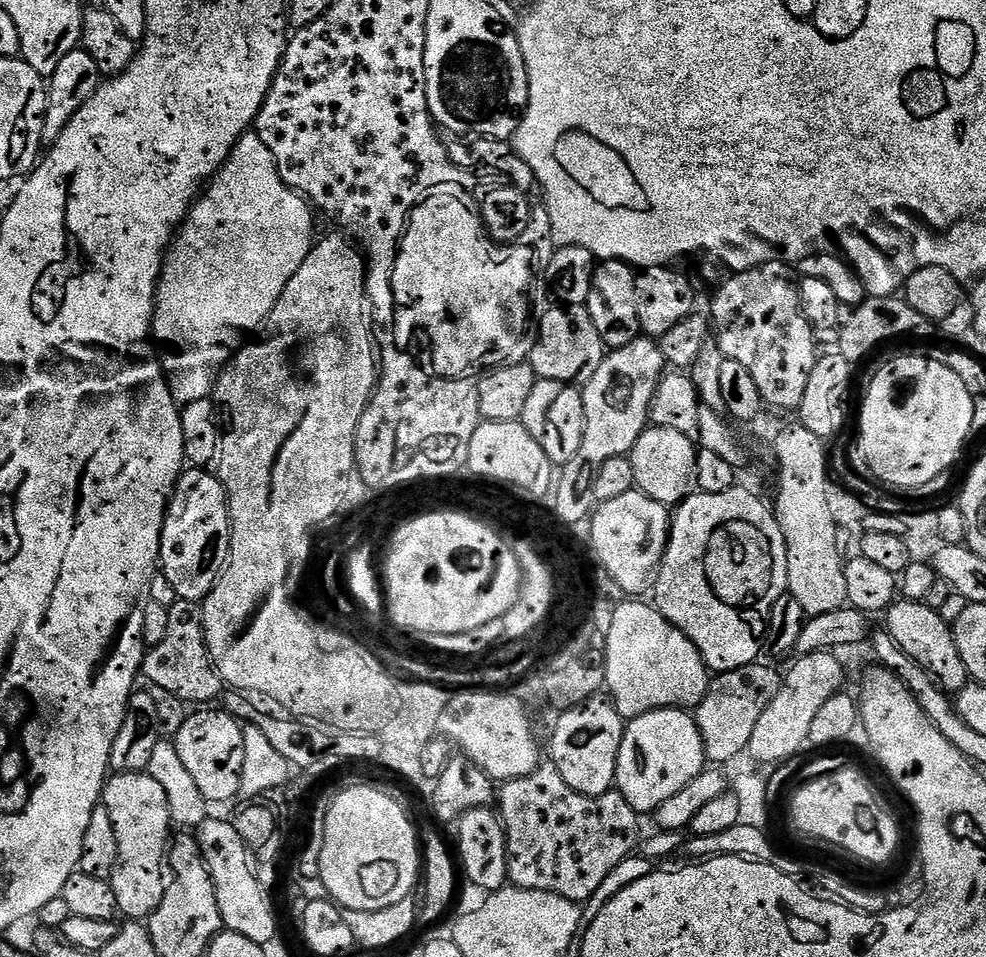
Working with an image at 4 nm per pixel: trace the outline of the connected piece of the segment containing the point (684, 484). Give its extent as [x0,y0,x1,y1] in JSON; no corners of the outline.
[630,426,697,506]

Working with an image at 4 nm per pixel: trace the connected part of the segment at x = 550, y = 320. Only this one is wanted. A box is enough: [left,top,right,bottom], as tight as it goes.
[527,306,606,386]

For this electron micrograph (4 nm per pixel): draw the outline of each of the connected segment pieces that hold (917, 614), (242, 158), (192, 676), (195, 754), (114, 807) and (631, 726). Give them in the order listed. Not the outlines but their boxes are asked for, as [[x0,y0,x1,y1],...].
[[886,598,970,694],[152,131,314,406],[143,599,226,706],[174,710,246,805],[102,772,174,922],[614,708,705,814]]

